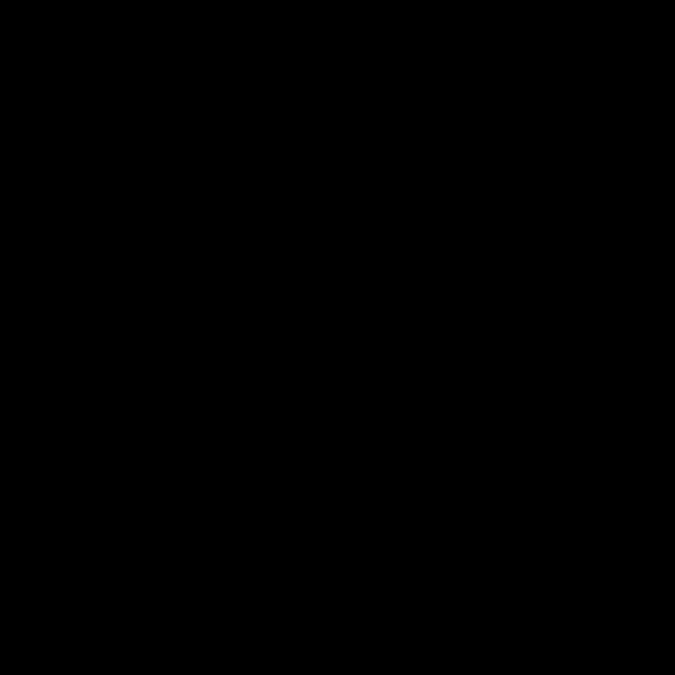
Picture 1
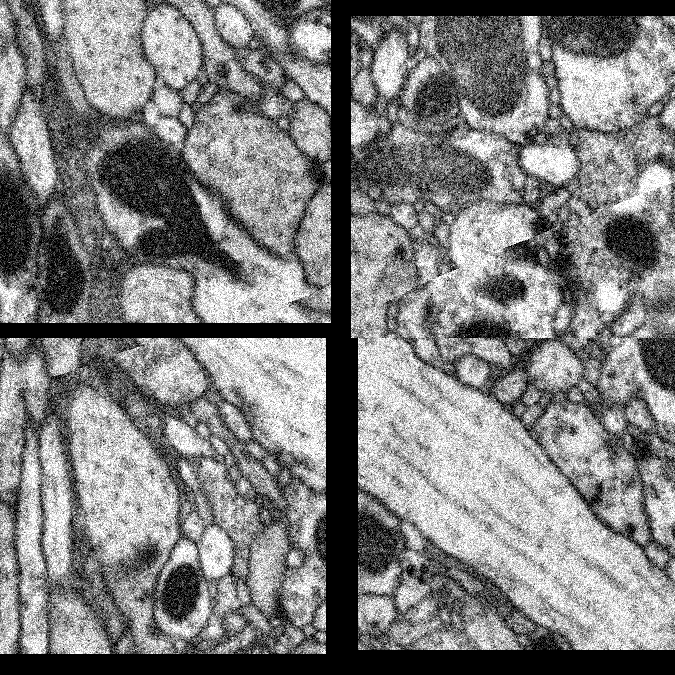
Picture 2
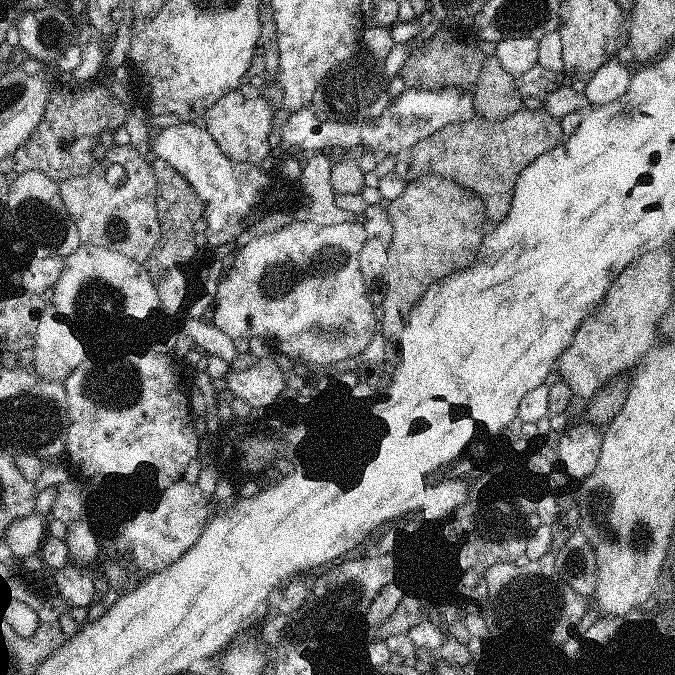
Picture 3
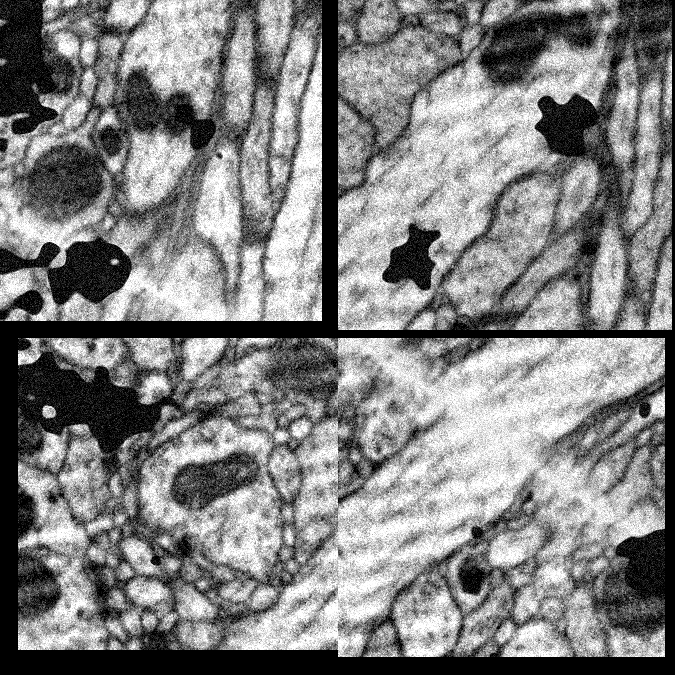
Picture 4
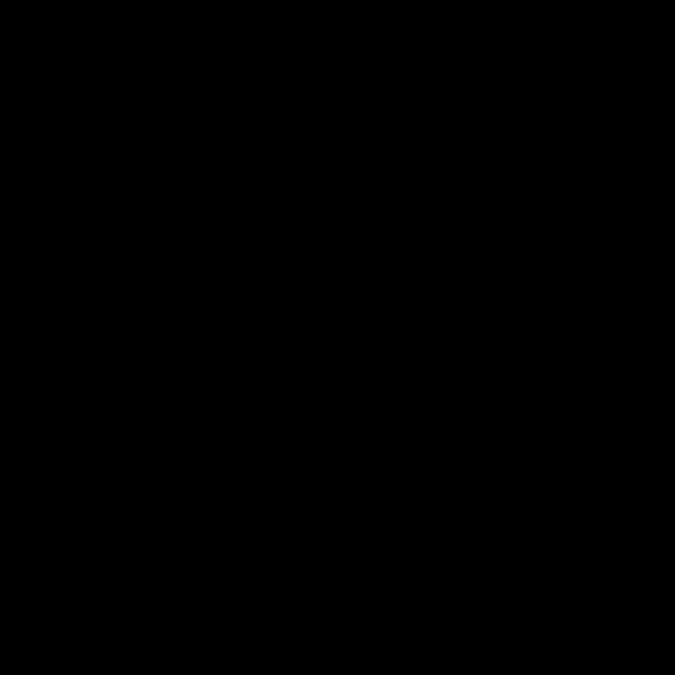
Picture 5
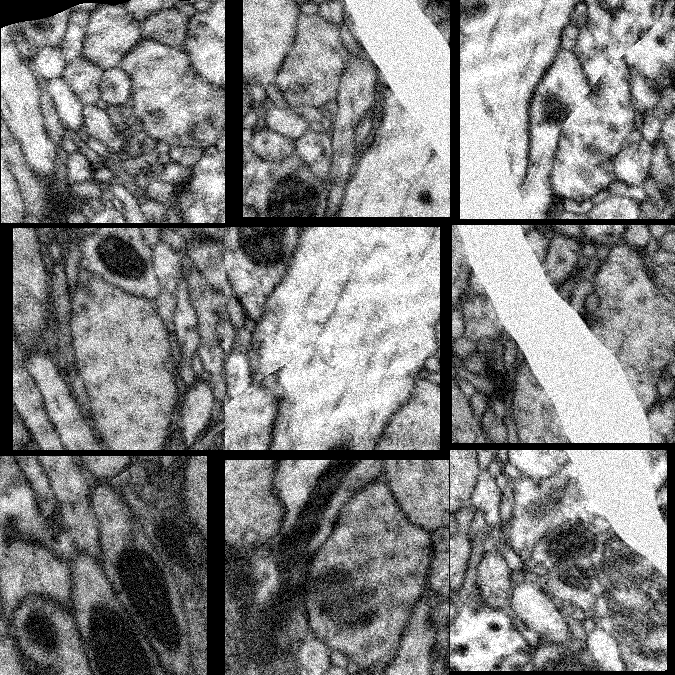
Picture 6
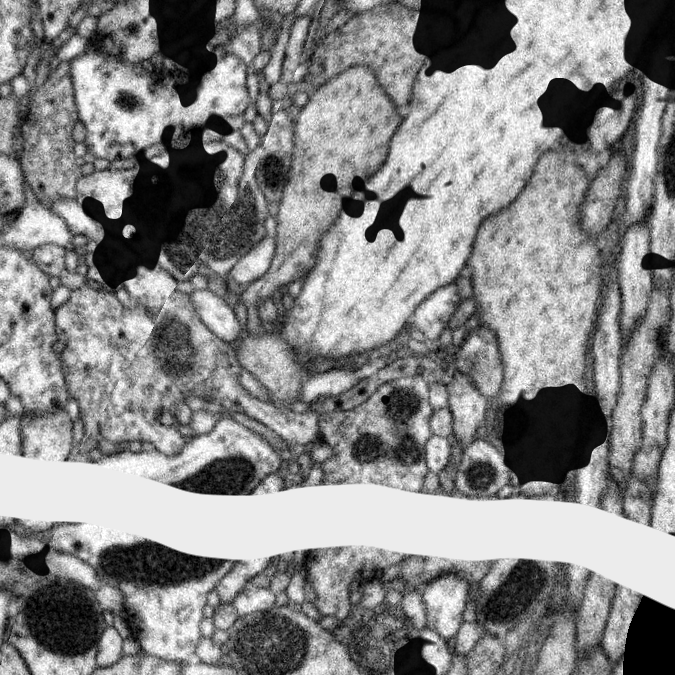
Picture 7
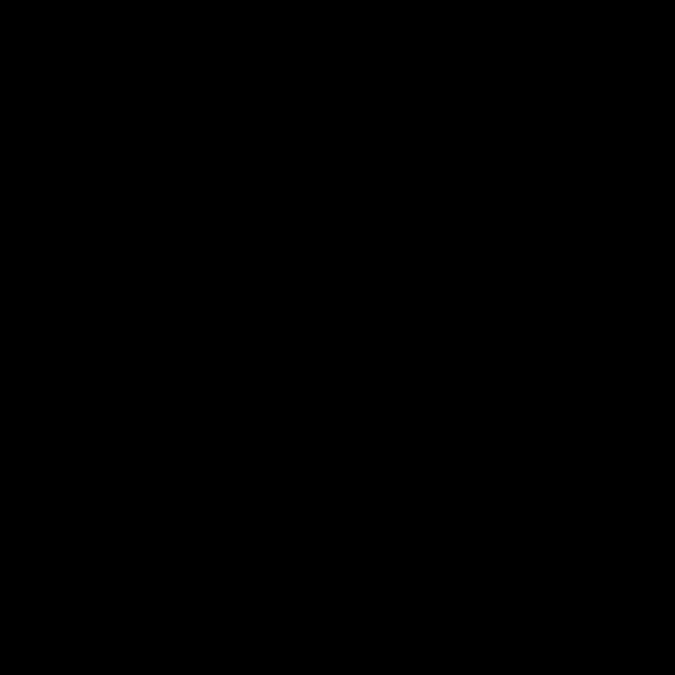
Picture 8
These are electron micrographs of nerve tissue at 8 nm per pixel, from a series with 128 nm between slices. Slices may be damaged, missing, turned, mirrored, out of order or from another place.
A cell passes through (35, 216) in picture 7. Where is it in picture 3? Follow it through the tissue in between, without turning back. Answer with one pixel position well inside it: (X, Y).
(211, 338)

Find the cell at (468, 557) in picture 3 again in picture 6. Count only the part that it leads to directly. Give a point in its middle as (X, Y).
(210, 306)

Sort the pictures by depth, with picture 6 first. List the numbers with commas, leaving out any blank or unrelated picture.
6, 2, 4, 3, 7

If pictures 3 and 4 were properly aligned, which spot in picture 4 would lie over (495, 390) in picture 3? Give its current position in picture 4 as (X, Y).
(390, 309)

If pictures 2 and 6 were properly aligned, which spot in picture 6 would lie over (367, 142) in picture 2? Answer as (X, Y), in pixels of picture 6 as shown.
(485, 574)

